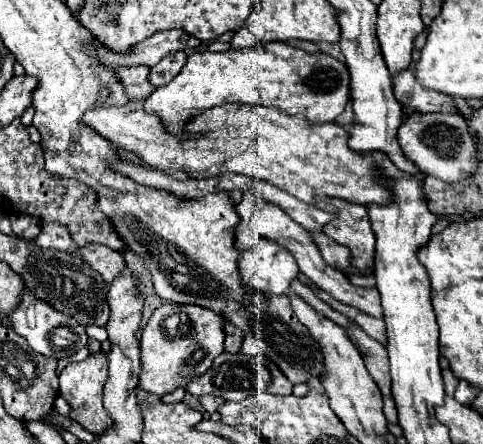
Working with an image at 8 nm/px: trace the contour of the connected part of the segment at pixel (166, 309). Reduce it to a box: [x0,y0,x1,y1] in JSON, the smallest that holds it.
[138,303,224,397]

